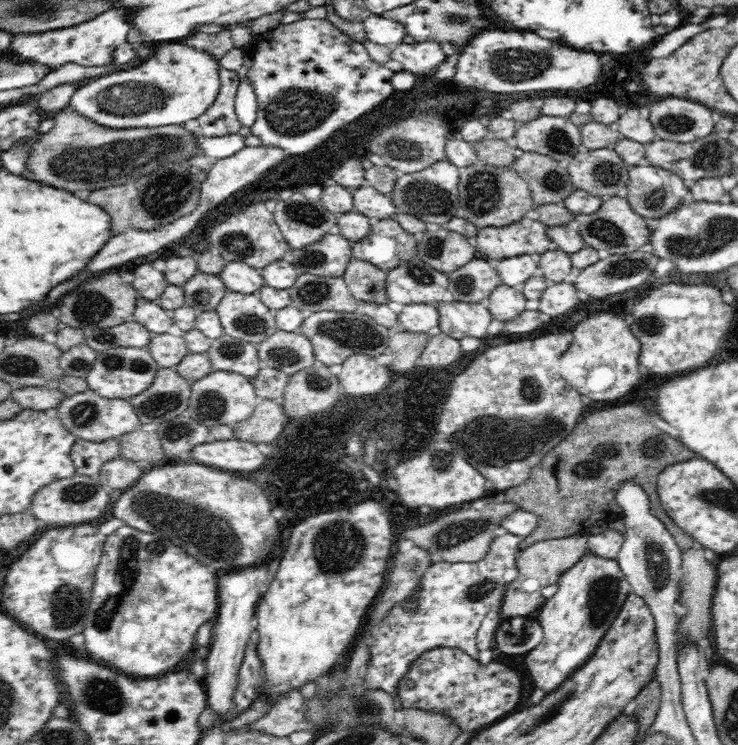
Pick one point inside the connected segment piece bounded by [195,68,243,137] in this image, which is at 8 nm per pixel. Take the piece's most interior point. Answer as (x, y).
(220, 119)

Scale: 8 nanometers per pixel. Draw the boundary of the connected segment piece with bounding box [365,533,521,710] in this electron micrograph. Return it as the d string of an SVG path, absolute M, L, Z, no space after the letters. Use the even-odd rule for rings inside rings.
M506 533L499 534L490 540L490 546L486 556L482 560L468 563L456 564L448 562L437 562L431 564L428 570L421 578L421 587L415 594L417 596L417 611L415 613L406 613L400 603L390 609L390 612L380 621L378 628L374 628L373 635L369 640L369 649L372 656L372 662L368 664L365 679L370 688L381 688L389 692L394 701L396 709L401 709L398 695L396 695L396 684L408 672L408 668L417 660L422 652L438 647L461 648L466 654L478 659L478 647L476 647L476 637L481 622L486 618L488 612L494 610L503 600L504 590L470 590L476 584L484 582L494 582L494 584L504 584L504 572L514 564L516 552L519 552L521 537Z

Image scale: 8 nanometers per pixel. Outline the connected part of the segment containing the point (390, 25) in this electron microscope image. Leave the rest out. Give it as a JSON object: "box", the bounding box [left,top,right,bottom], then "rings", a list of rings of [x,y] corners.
{"box":[362,15,408,47],"rings":[[[370,15],[362,24],[364,31],[366,32],[366,37],[368,41],[374,42],[376,44],[381,44],[384,46],[394,47],[396,45],[404,43],[405,36],[408,36],[406,27],[401,22],[397,20],[392,20],[382,17],[382,15]]]}

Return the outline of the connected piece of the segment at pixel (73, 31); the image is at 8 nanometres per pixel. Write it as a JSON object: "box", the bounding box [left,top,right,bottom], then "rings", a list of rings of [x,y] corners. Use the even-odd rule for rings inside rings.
{"box":[8,6,134,69],"rings":[[[118,6],[74,28],[62,28],[46,34],[32,34],[32,36],[13,36],[8,55],[17,54],[20,58],[35,60],[52,69],[66,62],[76,62],[80,66],[104,66],[108,64],[110,56],[118,46],[127,42],[127,36],[132,28],[134,24],[131,23],[131,10]]]}

